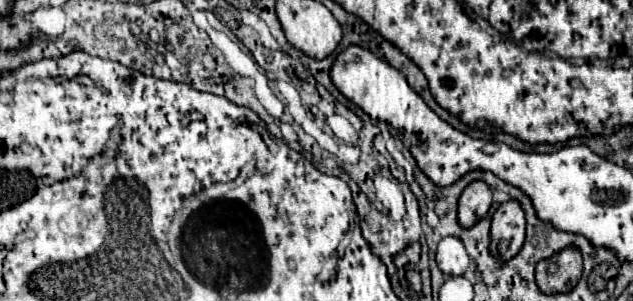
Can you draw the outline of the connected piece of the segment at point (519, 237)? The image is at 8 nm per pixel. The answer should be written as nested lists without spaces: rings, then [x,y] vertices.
[[[517,200],[503,202],[493,214],[489,250],[495,258],[507,262],[521,250],[525,240],[525,212]]]

